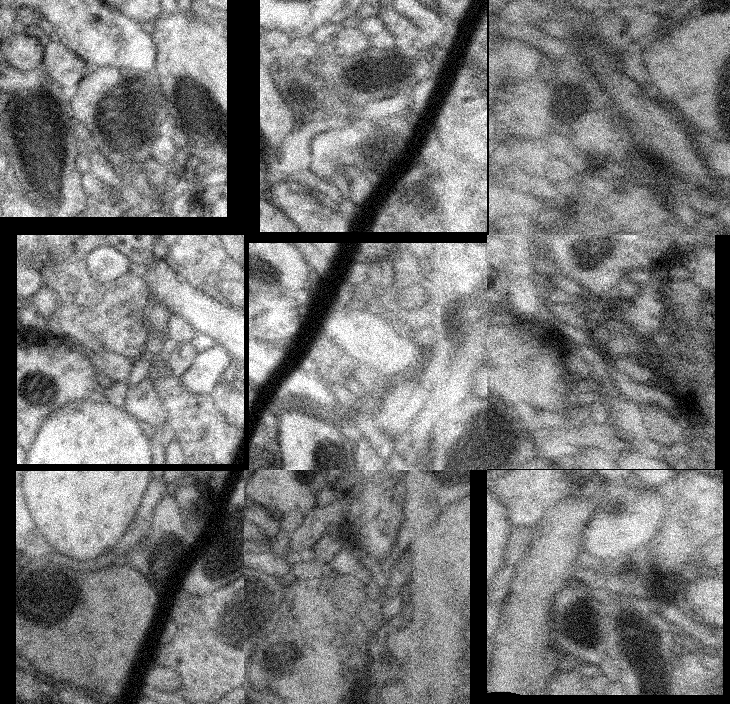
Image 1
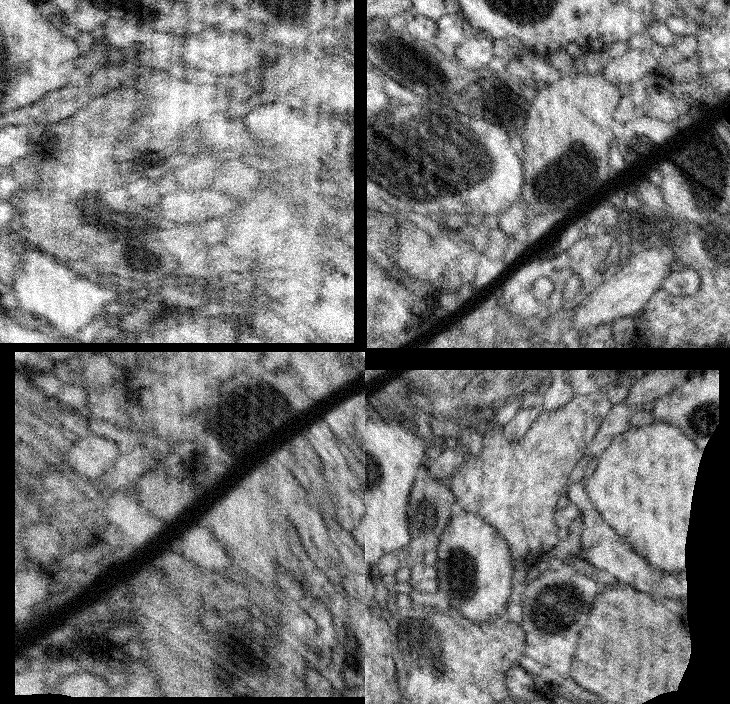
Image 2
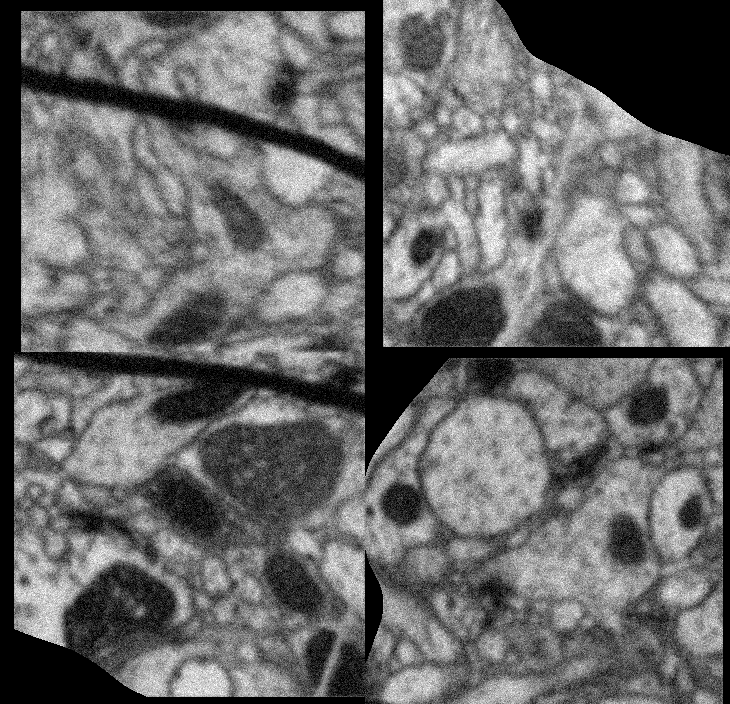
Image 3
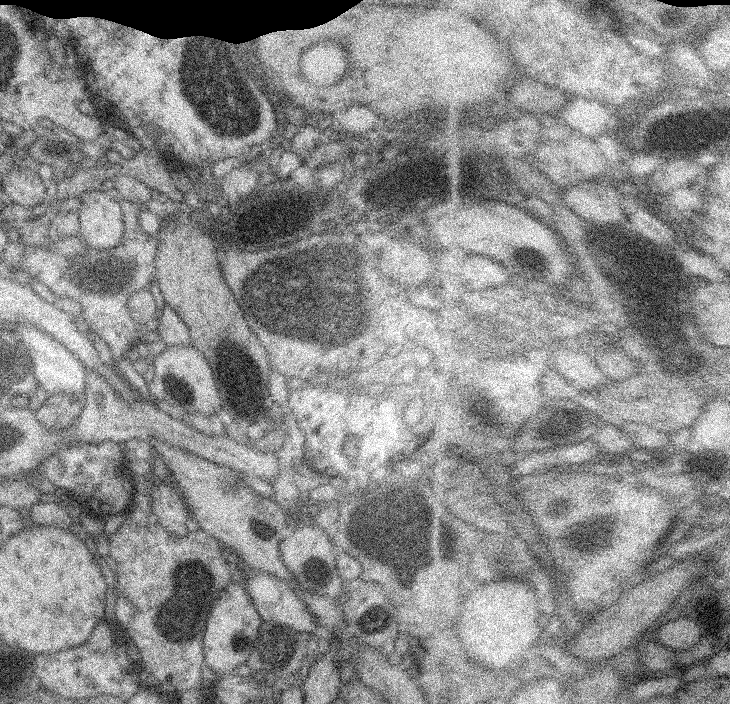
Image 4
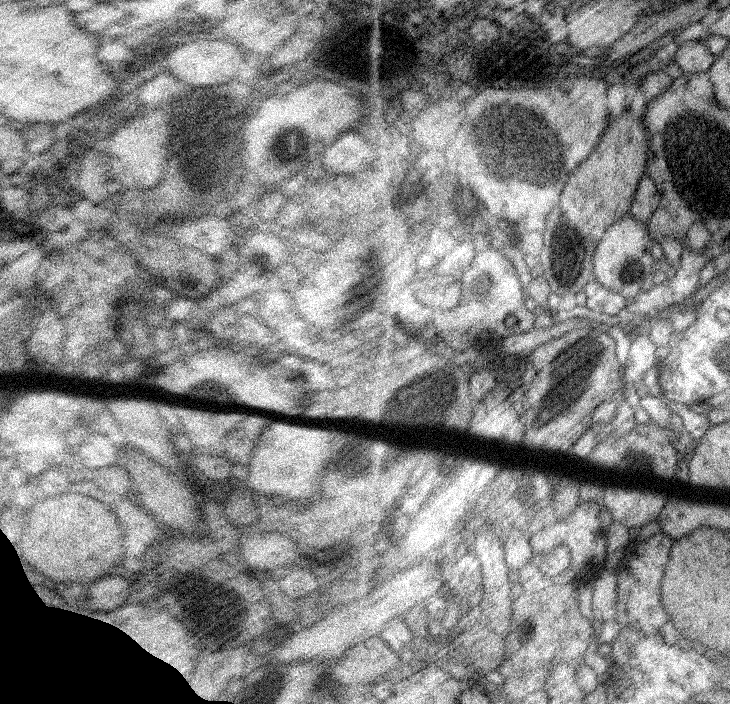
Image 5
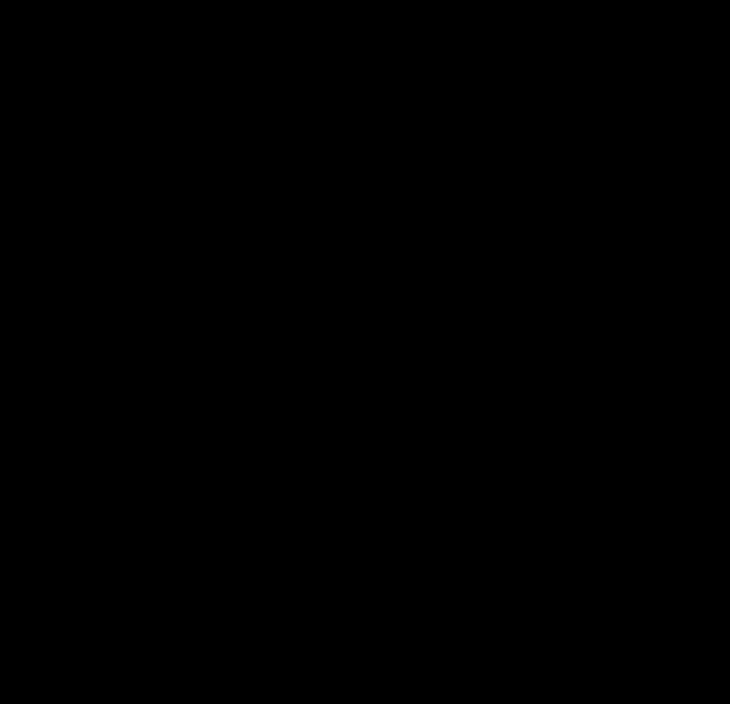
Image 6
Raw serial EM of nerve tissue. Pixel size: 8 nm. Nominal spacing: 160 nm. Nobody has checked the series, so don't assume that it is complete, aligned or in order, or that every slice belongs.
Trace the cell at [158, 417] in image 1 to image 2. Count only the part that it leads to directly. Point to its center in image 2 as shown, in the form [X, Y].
[619, 421]

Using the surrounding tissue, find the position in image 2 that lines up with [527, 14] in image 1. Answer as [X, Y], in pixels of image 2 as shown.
[222, 10]

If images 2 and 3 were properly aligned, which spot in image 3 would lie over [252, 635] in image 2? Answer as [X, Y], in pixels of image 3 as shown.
[615, 115]

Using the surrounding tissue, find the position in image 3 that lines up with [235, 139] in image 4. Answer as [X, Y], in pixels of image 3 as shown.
[139, 581]

